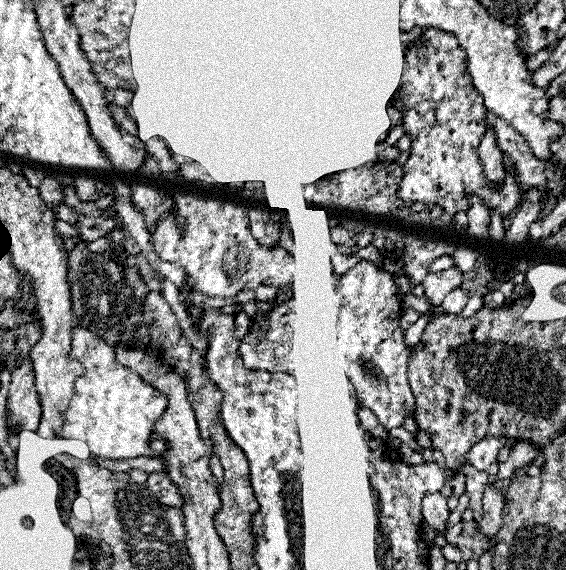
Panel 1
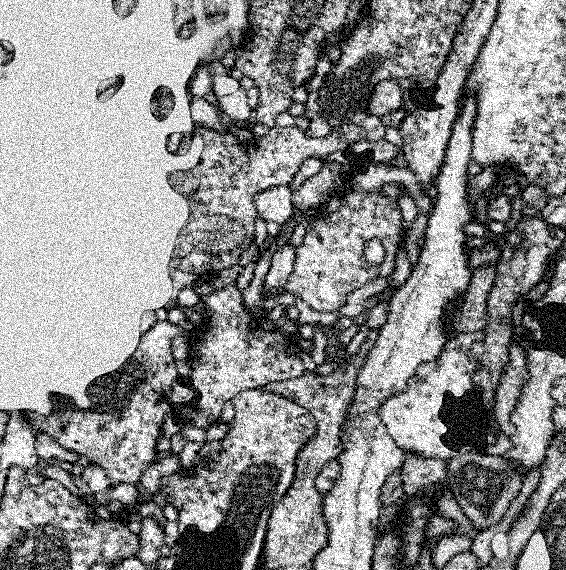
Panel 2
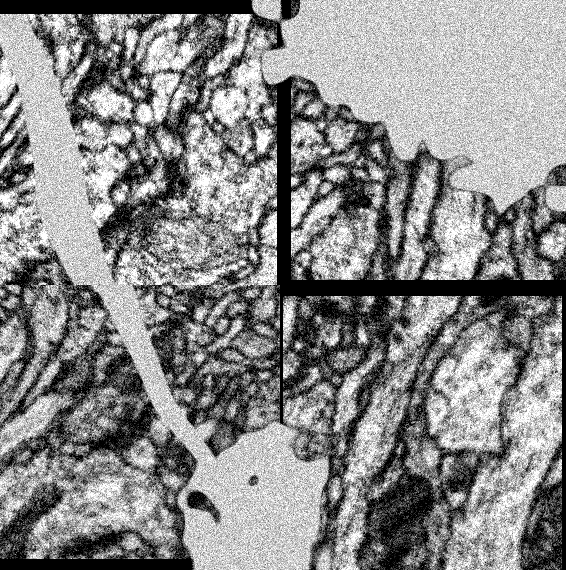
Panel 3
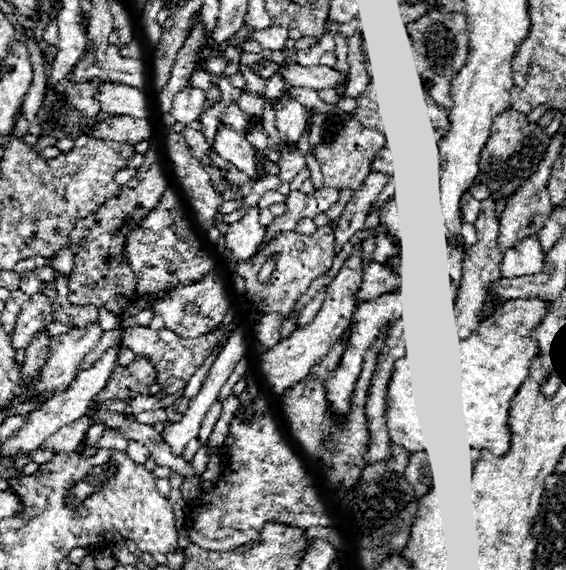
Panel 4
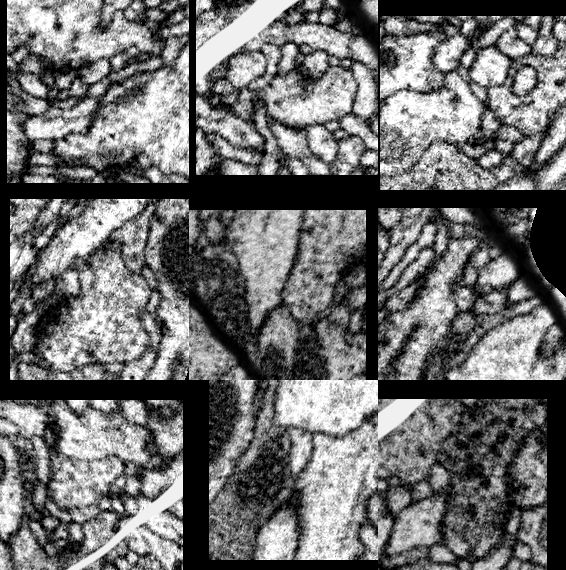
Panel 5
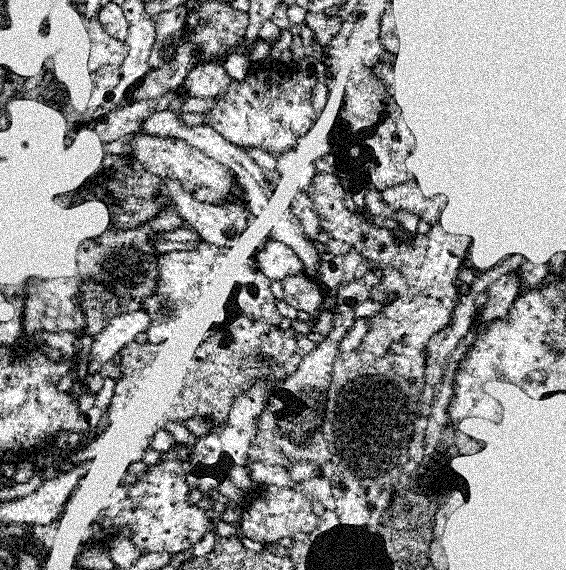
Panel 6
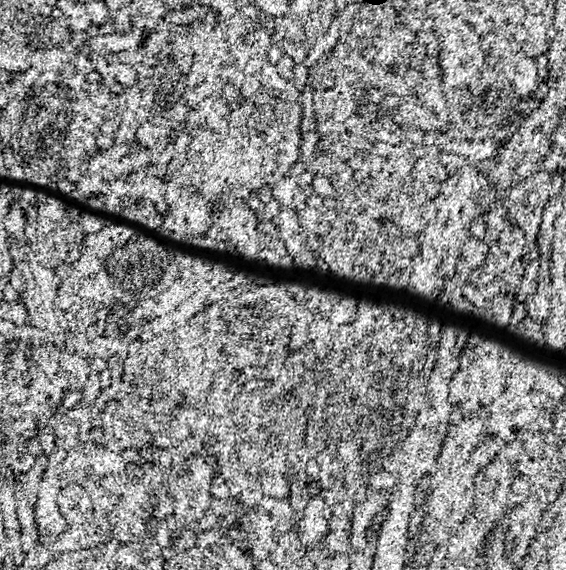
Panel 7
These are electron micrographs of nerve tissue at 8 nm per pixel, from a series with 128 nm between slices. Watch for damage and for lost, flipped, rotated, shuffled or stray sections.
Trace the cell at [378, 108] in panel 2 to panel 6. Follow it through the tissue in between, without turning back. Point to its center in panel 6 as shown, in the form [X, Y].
[270, 111]

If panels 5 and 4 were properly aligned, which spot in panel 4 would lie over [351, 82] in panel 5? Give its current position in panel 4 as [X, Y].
[290, 106]

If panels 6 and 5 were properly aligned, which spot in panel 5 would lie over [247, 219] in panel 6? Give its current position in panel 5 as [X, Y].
[470, 46]

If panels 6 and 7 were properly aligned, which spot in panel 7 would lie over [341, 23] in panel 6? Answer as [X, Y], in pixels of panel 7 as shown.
[328, 53]

